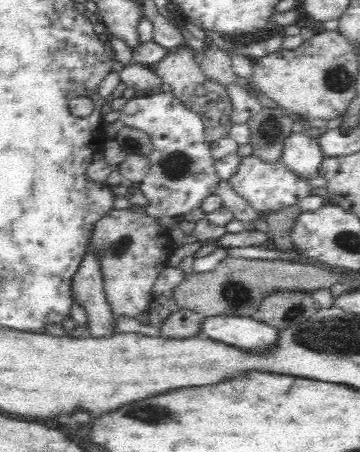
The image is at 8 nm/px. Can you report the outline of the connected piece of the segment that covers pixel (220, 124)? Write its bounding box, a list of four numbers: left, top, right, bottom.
[155,45,234,145]

